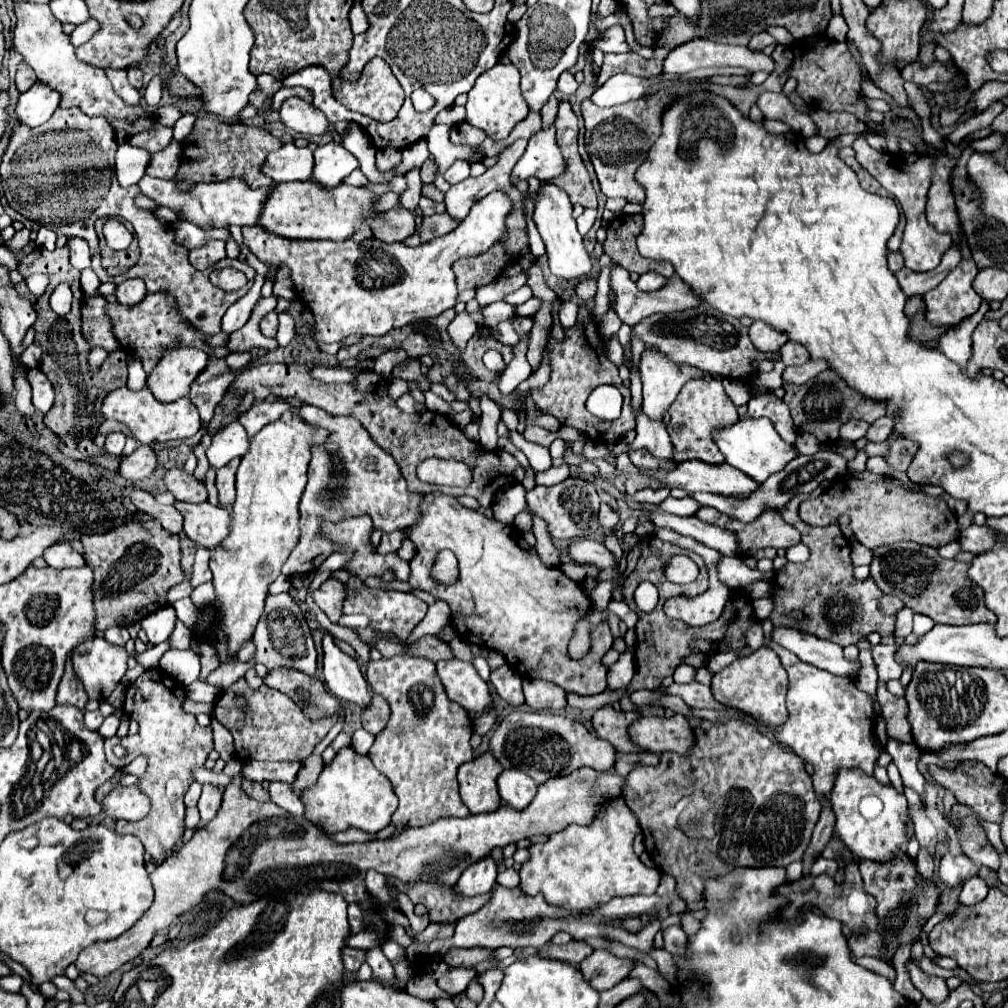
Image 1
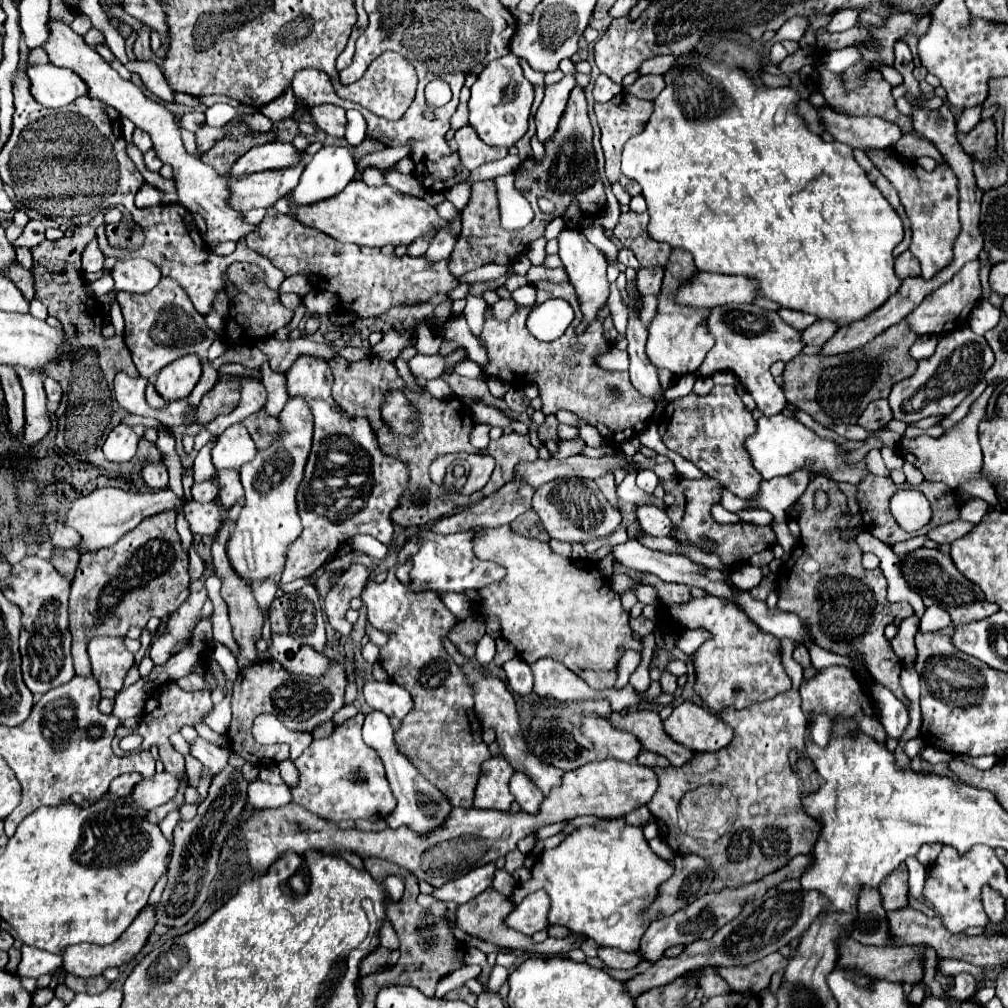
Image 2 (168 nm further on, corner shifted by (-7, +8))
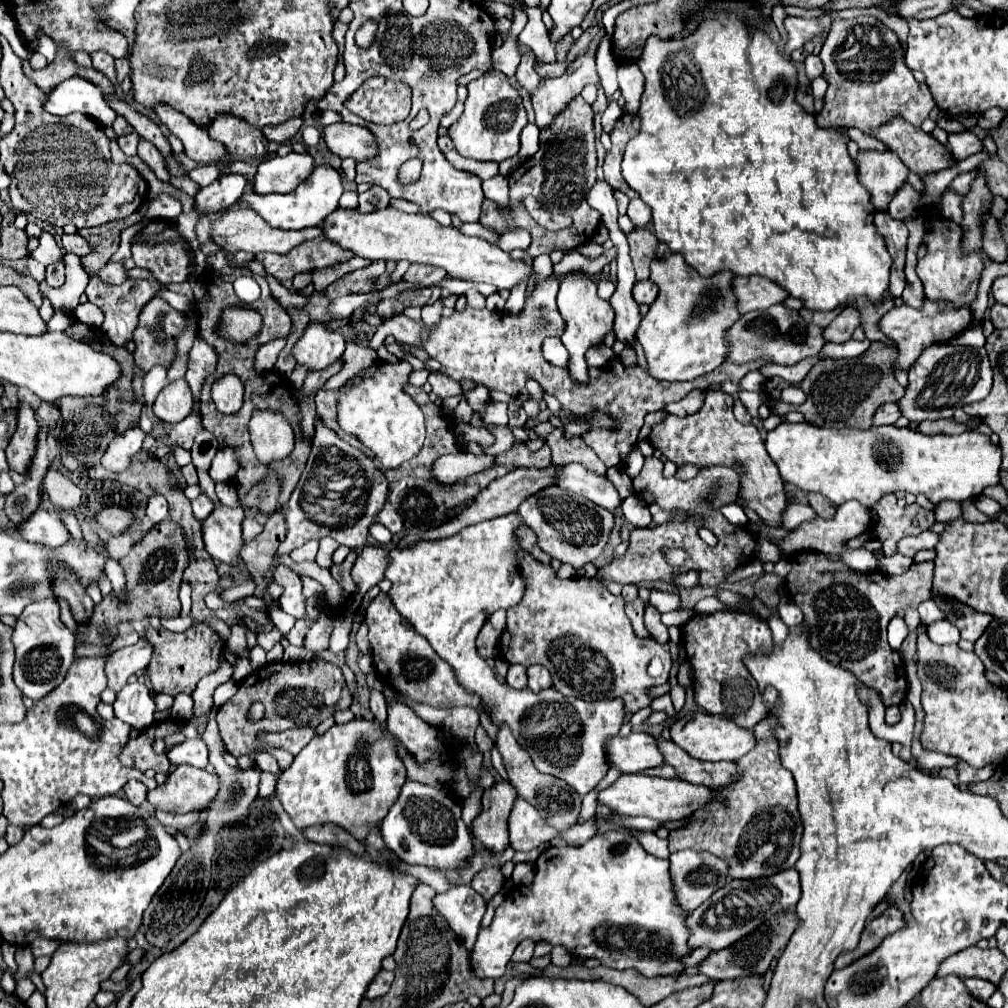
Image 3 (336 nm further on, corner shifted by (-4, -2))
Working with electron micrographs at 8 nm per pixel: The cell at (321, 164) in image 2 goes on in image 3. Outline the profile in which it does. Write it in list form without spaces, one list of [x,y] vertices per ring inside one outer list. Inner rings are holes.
[[[318,165],[314,167],[312,175],[296,187],[296,191],[280,195],[280,193],[270,193],[270,195],[256,195],[246,189],[246,193],[240,197],[240,201],[248,203],[252,209],[256,209],[262,219],[268,221],[268,225],[274,225],[278,229],[306,229],[306,227],[316,227],[320,221],[324,221],[336,207],[338,199],[342,195],[342,175],[330,167],[330,165]]]

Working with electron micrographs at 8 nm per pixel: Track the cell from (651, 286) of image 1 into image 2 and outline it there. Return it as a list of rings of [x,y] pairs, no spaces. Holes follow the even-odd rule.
[[[653,267],[653,269],[637,269],[637,287],[641,295],[659,295],[661,291],[661,281],[663,281],[663,269]]]

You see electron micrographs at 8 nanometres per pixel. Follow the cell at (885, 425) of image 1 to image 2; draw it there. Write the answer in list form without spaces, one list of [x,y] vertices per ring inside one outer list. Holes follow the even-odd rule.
[[[969,327],[957,329],[949,335],[941,335],[935,353],[927,359],[921,359],[917,363],[917,371],[891,389],[889,405],[893,407],[893,417],[907,423],[915,423],[923,417],[951,413],[985,377],[993,361],[995,357],[989,343],[983,337],[975,335]],[[917,397],[921,403],[917,403]]]

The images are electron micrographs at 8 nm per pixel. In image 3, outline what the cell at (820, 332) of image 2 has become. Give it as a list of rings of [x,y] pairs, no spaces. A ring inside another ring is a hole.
[[[846,307],[838,313],[838,317],[824,329],[824,341],[846,343],[852,337],[852,331],[860,325],[860,313],[856,307]]]

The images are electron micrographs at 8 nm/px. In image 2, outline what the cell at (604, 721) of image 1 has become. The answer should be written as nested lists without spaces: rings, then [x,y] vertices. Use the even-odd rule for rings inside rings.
[[[643,709],[643,711],[629,711],[625,717],[619,713],[613,713],[609,721],[615,727],[621,727],[623,731],[629,731],[641,739],[643,749],[659,753],[671,761],[671,765],[685,765],[695,757],[697,751],[683,747],[675,743],[663,729],[663,721],[659,721],[659,713],[655,709]]]

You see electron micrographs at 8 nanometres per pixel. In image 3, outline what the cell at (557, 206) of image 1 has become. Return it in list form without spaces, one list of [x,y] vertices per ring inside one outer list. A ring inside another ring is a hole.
[[[584,269],[578,271],[570,271],[566,273],[566,277],[560,283],[560,291],[558,291],[558,309],[566,321],[566,331],[560,337],[564,347],[570,353],[570,365],[568,371],[574,379],[586,383],[588,381],[588,365],[586,365],[586,351],[592,345],[598,345],[604,341],[604,335],[610,331],[612,323],[614,323],[614,309],[610,309],[610,301],[600,299],[598,297],[598,287],[594,281],[590,281],[590,273]]]

